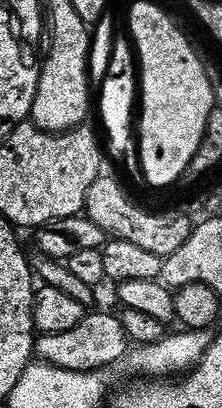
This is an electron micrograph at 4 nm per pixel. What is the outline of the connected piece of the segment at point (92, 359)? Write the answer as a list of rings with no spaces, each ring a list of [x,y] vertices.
[[[86,311],[79,322],[71,326],[71,330],[40,333],[33,341],[33,356],[42,364],[59,366],[63,370],[95,372],[105,370],[108,364],[113,364],[116,360],[124,361],[130,348],[131,341],[116,311]]]

